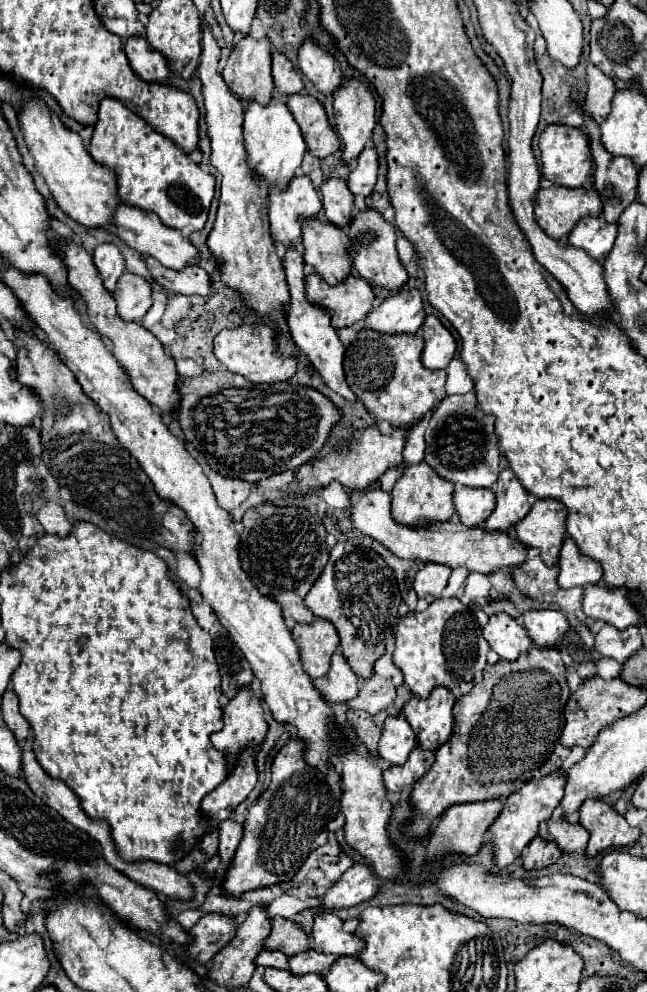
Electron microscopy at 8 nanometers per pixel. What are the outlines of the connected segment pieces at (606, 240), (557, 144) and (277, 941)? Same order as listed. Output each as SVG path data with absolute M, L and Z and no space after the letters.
M584 217L568 235L568 243L584 249L594 259L610 253L616 239L616 223L608 223L604 217Z
M550 125L542 131L538 139L540 147L540 161L542 161L542 175L562 187L584 187L592 175L592 157L590 157L590 145L588 137L582 129L568 127L568 125Z
M272 917L270 921L272 921L272 931L264 941L264 949L270 949L270 951L278 949L288 957L292 957L312 947L310 937L304 933L304 929L298 923L284 917Z

